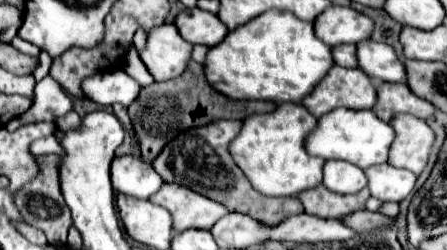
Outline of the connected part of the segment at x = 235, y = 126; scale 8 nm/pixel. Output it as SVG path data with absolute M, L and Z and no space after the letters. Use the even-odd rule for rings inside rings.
M215 121L207 127L189 129L181 133L177 139L173 139L159 153L159 157L153 161L153 167L165 183L185 185L213 201L223 203L229 211L247 213L249 217L255 217L255 221L265 225L279 225L283 217L289 217L291 213L303 213L303 205L297 197L265 197L251 187L247 177L233 163L227 151L227 145L235 139L239 129L241 121Z

